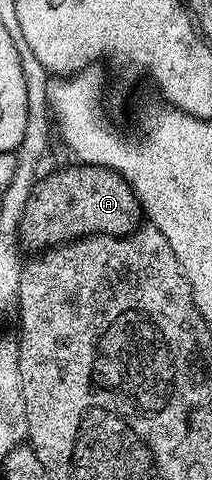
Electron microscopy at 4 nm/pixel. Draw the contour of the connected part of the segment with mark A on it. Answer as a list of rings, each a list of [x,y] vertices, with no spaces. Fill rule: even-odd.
[[[71,165],[65,170],[57,168],[47,174],[26,200],[18,227],[20,245],[25,251],[43,252],[92,234],[123,238],[141,225],[140,201],[121,174],[109,166]]]

